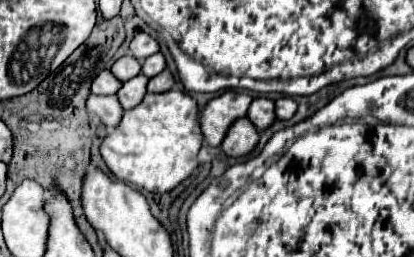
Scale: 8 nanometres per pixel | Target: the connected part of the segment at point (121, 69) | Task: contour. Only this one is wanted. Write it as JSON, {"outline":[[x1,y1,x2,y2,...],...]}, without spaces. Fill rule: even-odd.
{"outline":[[123,56,123,58,119,58,119,60,113,64,111,72,113,72,119,80,125,82,125,80,141,74,141,62,139,62,137,58,133,58,133,56]]}

